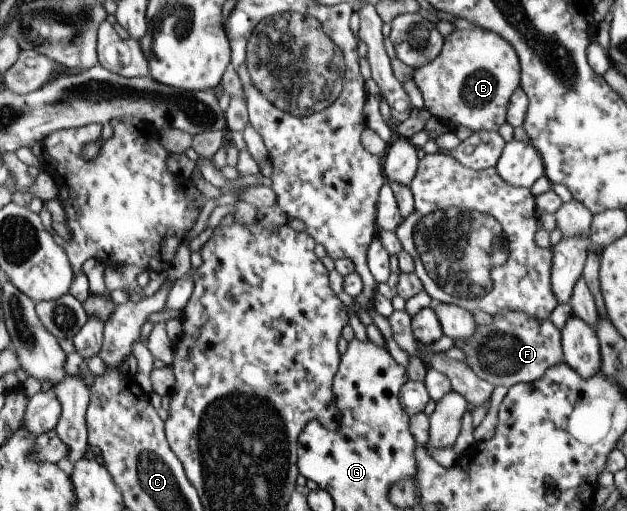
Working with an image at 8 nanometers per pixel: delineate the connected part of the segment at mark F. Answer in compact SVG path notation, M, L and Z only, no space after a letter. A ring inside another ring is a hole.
M501 311L491 315L491 322L477 325L470 339L456 338L455 346L463 351L466 366L491 386L509 388L517 383L536 381L553 365L564 362L560 330L547 319L530 317L523 311Z

